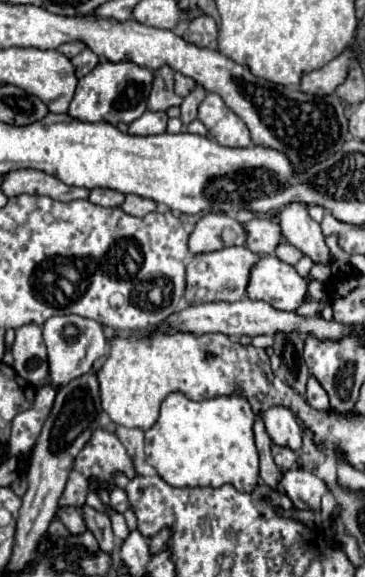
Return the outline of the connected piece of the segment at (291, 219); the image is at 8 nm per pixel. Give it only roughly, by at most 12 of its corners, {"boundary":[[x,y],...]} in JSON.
{"boundary":[[306,203],[282,207],[286,241],[314,263],[330,263],[320,223]]}

